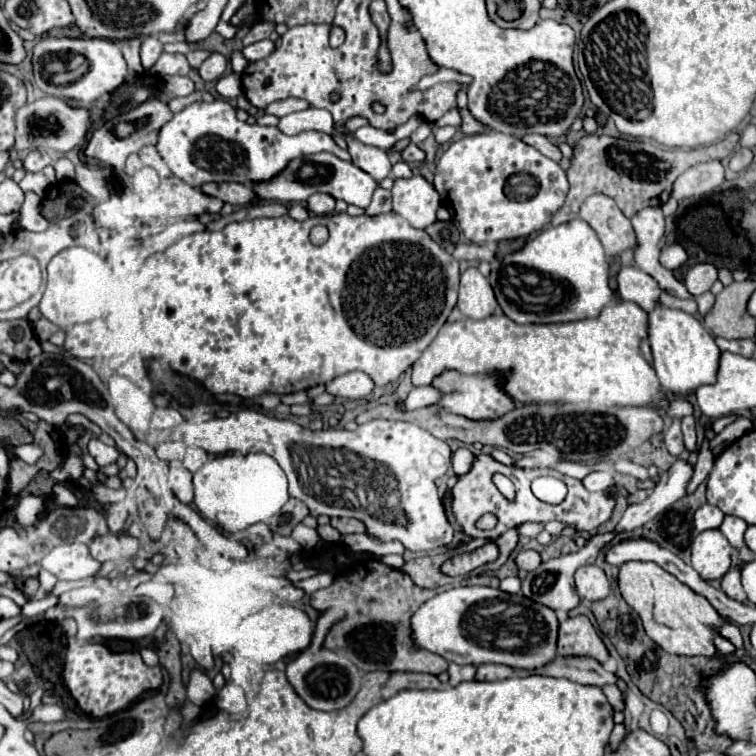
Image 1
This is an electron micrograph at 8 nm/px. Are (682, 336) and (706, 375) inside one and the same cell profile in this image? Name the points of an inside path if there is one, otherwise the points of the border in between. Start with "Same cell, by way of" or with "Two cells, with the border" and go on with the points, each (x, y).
Same cell, by way of (690, 364)

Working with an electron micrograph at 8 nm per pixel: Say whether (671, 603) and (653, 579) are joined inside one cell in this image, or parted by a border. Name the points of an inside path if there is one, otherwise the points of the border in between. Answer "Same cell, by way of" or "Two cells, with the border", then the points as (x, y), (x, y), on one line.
Same cell, by way of (669, 588)

